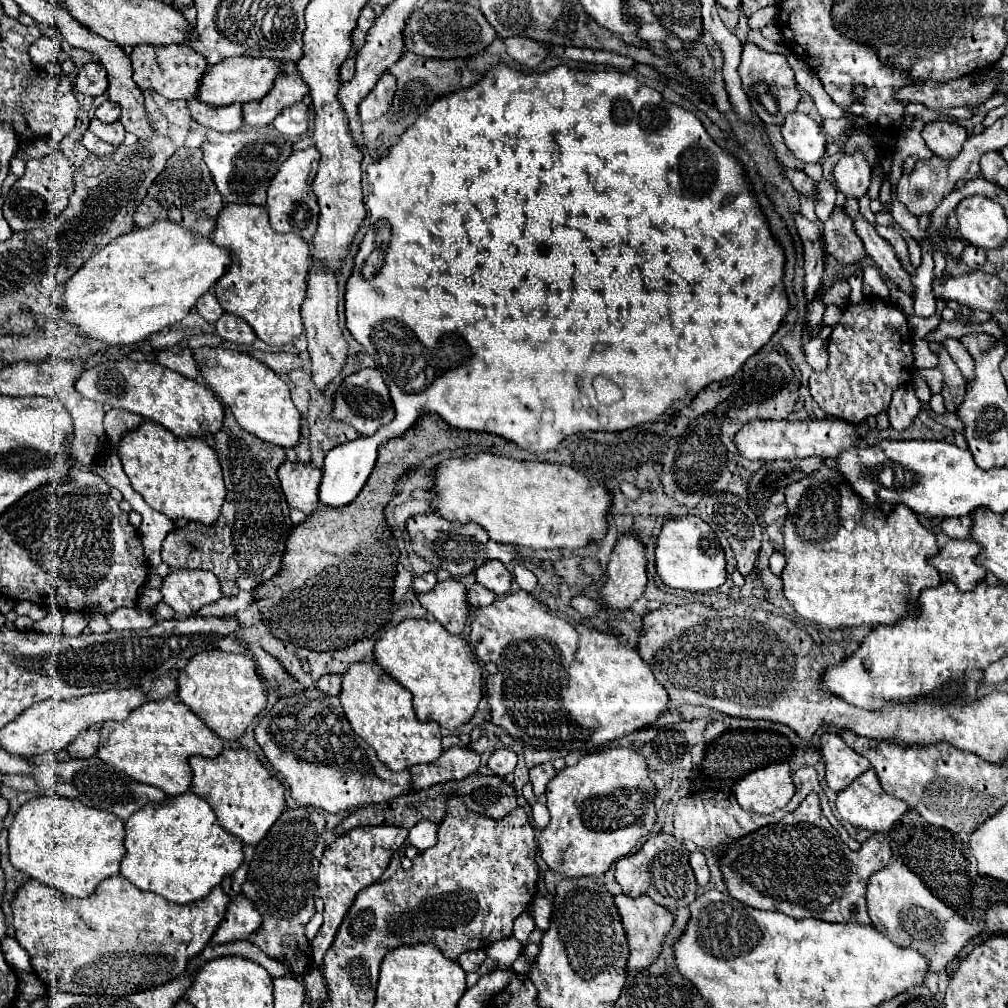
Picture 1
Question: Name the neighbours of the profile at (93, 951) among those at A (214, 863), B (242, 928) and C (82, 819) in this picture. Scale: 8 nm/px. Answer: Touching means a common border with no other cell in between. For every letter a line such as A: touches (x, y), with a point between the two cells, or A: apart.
A: touches (162, 895)
B: touches (221, 921)
C: touches (68, 894)

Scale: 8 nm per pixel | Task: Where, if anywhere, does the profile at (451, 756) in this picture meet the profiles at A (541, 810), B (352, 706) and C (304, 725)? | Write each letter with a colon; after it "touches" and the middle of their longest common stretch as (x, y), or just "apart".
A: apart
B: touches (430, 762)
C: touches (412, 777)

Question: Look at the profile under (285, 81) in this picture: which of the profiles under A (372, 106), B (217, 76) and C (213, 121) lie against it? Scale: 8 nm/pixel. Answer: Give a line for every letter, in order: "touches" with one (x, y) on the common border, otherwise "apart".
A: apart
B: touches (266, 94)
C: touches (242, 116)

